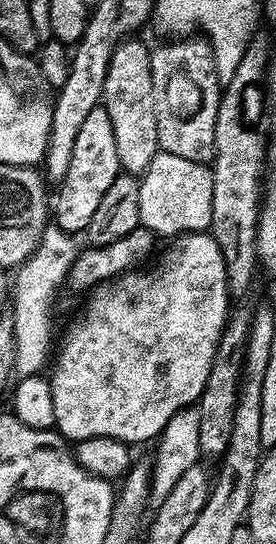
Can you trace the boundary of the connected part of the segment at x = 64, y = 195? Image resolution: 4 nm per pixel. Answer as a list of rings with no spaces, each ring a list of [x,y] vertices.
[[[100,105],[89,113],[89,117],[85,117],[77,136],[77,145],[73,145],[69,173],[65,173],[62,183],[58,184],[59,200],[53,203],[54,222],[68,233],[86,232],[109,185],[120,173],[117,141],[113,141],[113,121],[109,121],[109,113]]]

